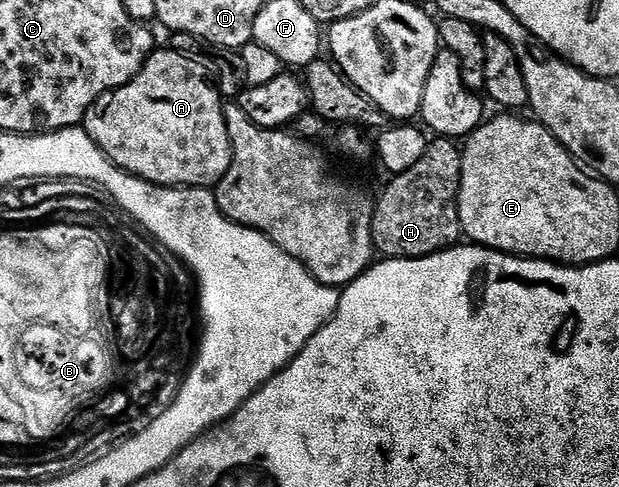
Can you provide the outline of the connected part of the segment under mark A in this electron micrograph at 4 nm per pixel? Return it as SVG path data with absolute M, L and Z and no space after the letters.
M171 47L157 48L134 79L110 93L104 93L89 107L82 128L119 169L151 185L215 187L232 162L232 140L226 127L224 106L220 90L210 80L208 72L194 63L194 59Z

